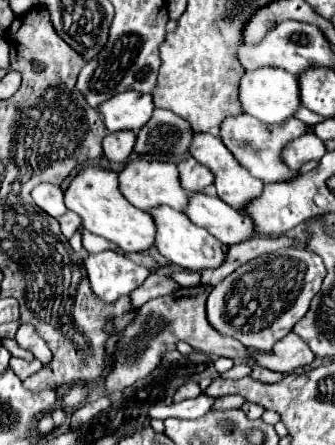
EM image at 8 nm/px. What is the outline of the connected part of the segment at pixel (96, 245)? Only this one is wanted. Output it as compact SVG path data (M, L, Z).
M79 227L77 229L79 233L81 233L81 239L83 239L83 247L87 249L87 251L103 251L103 249L117 249L119 253L123 253L119 247L115 247L115 245L111 245L109 241L105 241L103 237L97 237L97 235L93 235L93 233L89 233L87 229L83 229L83 227Z

